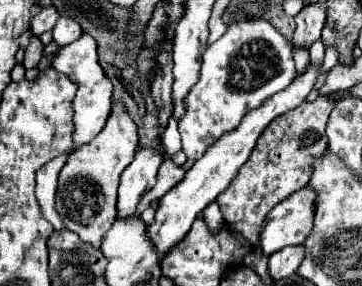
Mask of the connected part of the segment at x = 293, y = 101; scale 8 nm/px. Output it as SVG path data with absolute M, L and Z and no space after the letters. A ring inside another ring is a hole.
M309 64L305 72L299 72L295 76L295 80L283 90L277 92L275 96L267 98L259 108L251 110L239 124L239 128L227 132L227 136L221 136L221 140L217 140L213 144L211 150L205 152L205 156L201 160L197 160L191 170L185 174L185 178L173 186L161 200L159 200L159 208L155 214L155 224L149 226L149 236L153 238L157 252L163 256L165 252L169 252L169 248L179 242L191 228L191 224L195 222L195 218L211 204L215 202L215 198L227 190L227 186L231 184L231 180L237 176L239 168L249 160L259 136L263 134L263 130L281 114L297 108L299 104L303 104L307 100L307 96L311 94L319 74L321 74L323 64Z

